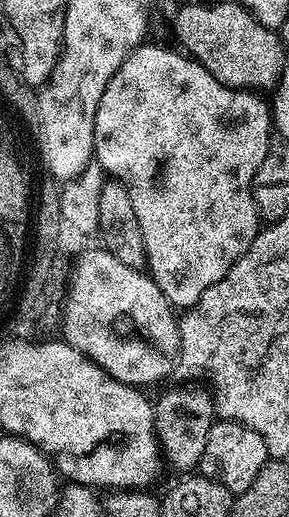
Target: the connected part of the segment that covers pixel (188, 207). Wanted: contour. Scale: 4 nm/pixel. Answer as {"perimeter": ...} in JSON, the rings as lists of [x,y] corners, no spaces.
{"perimeter":[[[140,45],[139,49],[132,52],[121,64],[121,68],[113,76],[113,80],[105,88],[99,101],[97,116],[95,117],[95,153],[94,161],[99,162],[100,168],[112,179],[122,180],[127,186],[129,200],[133,200],[133,212],[137,212],[137,224],[141,228],[141,236],[145,240],[147,253],[146,269],[161,292],[167,297],[172,307],[190,308],[201,300],[201,292],[229,272],[235,261],[250,248],[253,240],[261,229],[259,210],[255,207],[255,200],[251,196],[251,185],[255,179],[257,168],[261,168],[261,160],[265,160],[267,151],[273,145],[273,110],[270,105],[263,103],[262,95],[256,91],[232,90],[223,86],[208,72],[200,62],[180,52],[178,49],[166,50],[163,46]]]}

